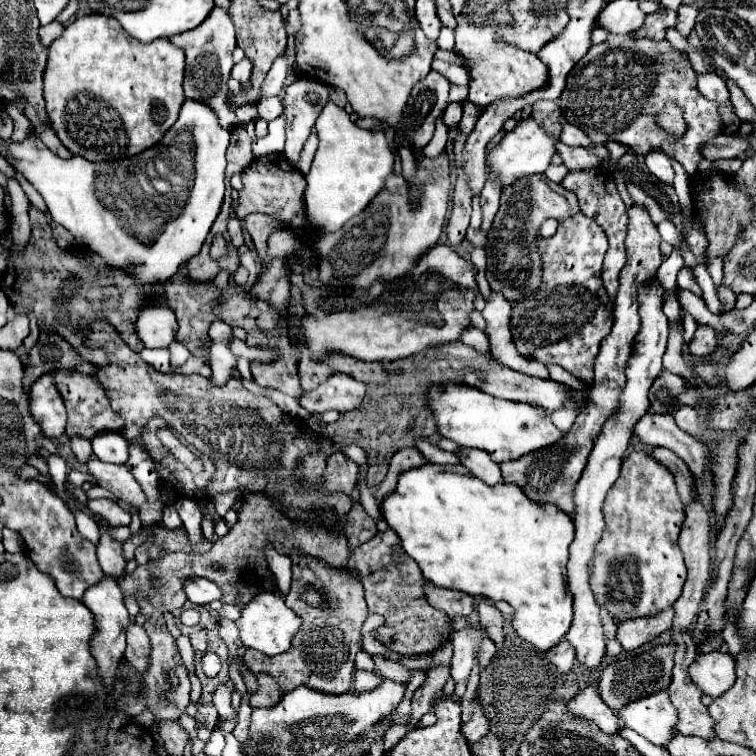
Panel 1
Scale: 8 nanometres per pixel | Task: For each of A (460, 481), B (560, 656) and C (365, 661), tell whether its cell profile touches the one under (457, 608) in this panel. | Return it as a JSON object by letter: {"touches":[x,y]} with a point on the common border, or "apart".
{"A":{"touches":[450,588]},"B":"apart","C":"apart"}

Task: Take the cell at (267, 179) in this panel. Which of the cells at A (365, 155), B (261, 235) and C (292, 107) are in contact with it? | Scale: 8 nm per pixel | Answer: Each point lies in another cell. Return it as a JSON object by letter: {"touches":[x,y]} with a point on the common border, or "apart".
{"A":{"touches":[305,206]},"B":{"touches":[264,214]},"C":{"touches":[288,160]}}

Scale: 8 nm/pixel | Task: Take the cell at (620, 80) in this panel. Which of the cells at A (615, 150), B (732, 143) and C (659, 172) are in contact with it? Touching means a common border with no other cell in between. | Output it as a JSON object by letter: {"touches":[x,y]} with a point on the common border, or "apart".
{"A":{"touches":[619,142]},"B":{"touches":[707,142]},"C":{"touches":[661,150]}}

